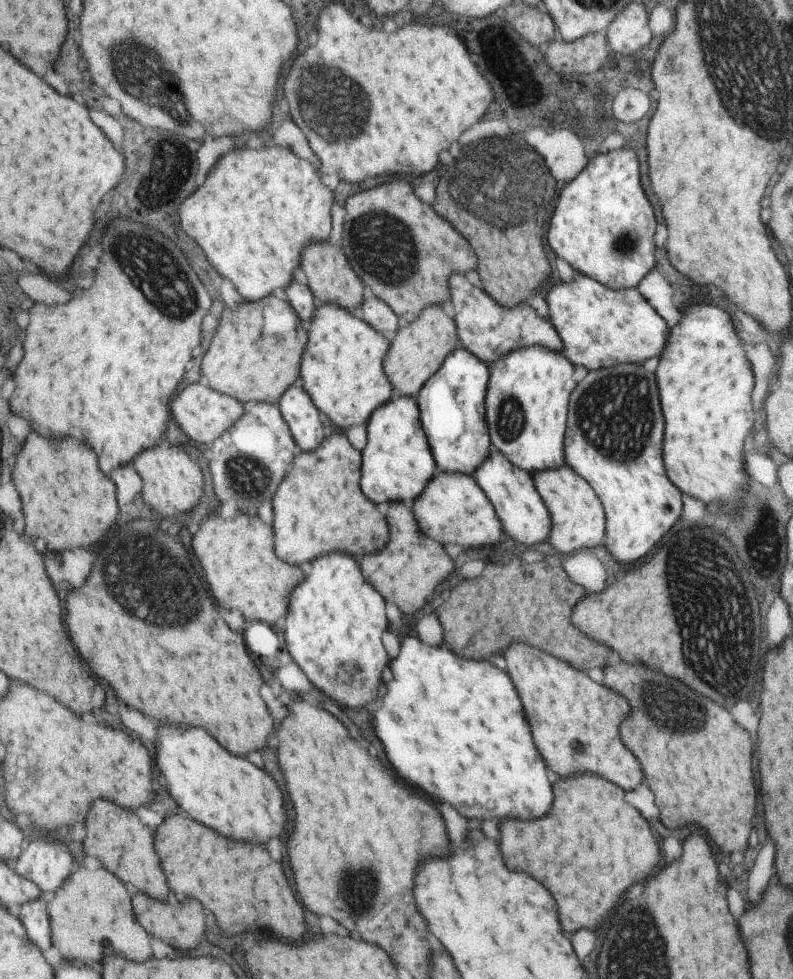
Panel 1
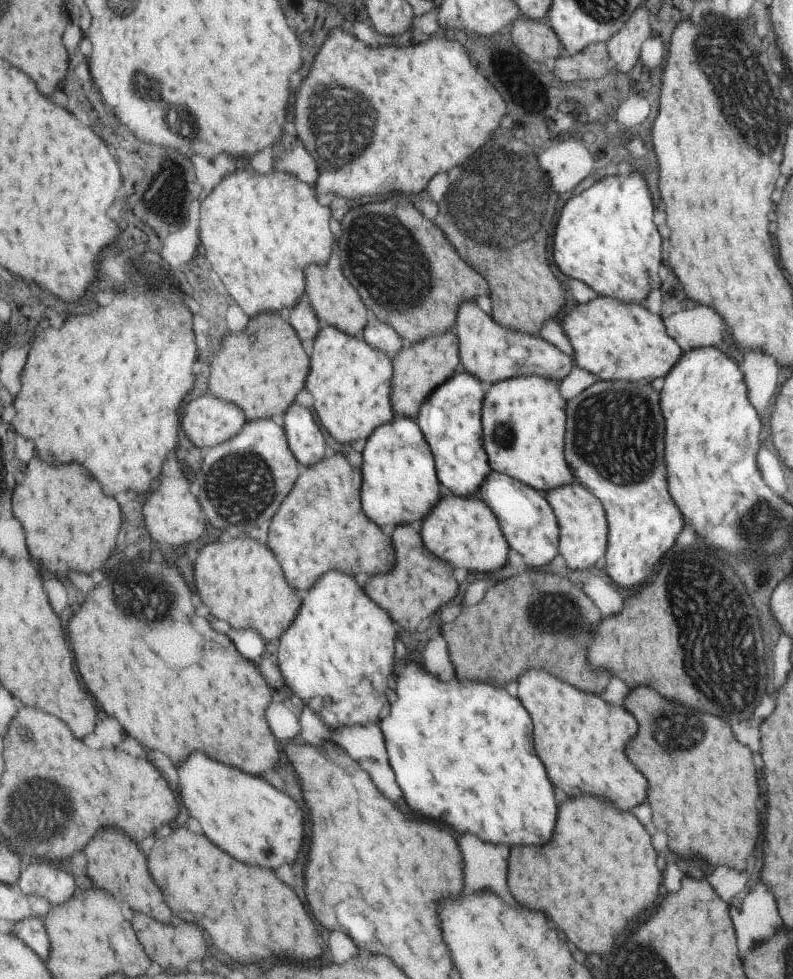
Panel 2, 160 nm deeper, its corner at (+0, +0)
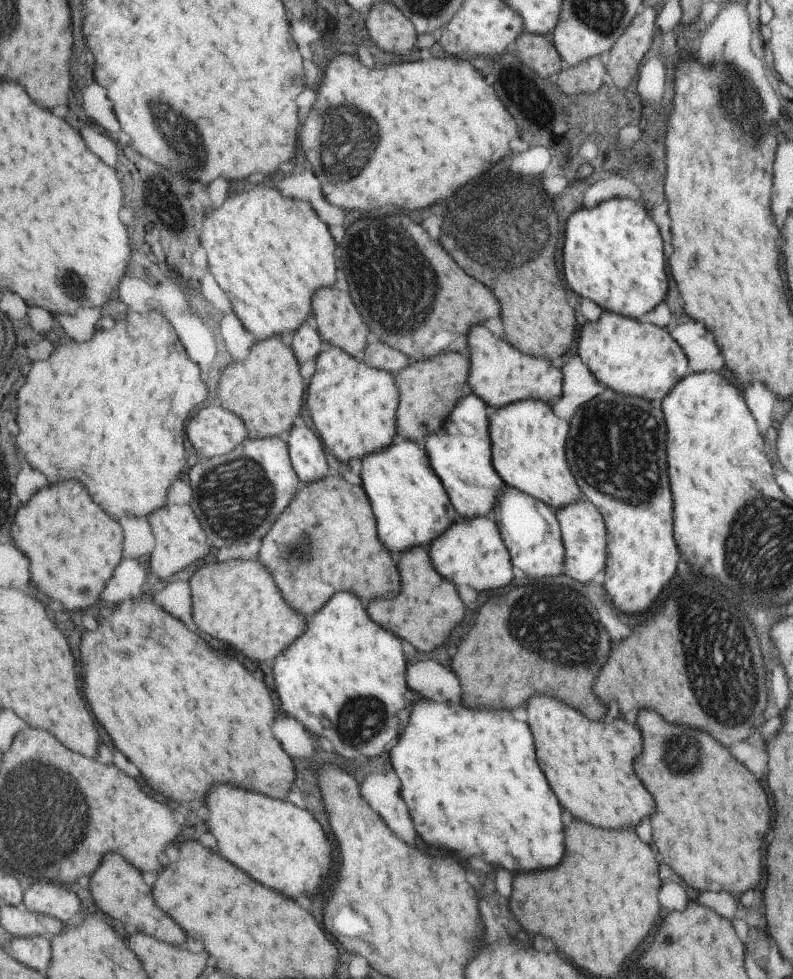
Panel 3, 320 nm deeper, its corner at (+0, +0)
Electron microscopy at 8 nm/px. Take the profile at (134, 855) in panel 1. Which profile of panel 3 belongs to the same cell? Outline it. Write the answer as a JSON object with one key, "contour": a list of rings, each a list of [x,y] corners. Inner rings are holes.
{"contour":[[[111,854],[109,860],[105,860],[105,864],[101,864],[103,868],[97,870],[97,878],[103,876],[103,884],[107,882],[109,888],[101,888],[101,880],[91,880],[93,884],[93,898],[97,902],[97,906],[107,912],[111,918],[115,918],[117,922],[123,922],[124,928],[137,928],[139,932],[145,932],[145,934],[155,937],[157,940],[164,943],[173,944],[175,946],[181,946],[187,942],[187,934],[183,932],[183,928],[171,920],[165,912],[161,912],[157,906],[155,906],[155,900],[153,900],[153,892],[151,888],[145,884],[141,872],[133,872],[133,866],[129,862],[125,862],[121,856],[115,856]],[[115,866],[115,868],[113,868]],[[103,872],[103,874],[99,874]],[[117,872],[117,874],[115,874]],[[133,886],[133,888],[131,888]]]}

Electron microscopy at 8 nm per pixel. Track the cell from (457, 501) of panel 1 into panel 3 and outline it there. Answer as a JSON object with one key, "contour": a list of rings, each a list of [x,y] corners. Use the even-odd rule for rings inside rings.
{"contour":[[[487,517],[459,520],[445,534],[441,535],[427,550],[437,572],[457,586],[471,586],[479,592],[499,590],[511,582],[511,562],[507,549],[501,540],[500,528],[495,520]]]}

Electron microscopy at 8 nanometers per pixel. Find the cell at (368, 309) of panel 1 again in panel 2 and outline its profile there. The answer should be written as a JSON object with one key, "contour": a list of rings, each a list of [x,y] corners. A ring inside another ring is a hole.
{"contour":[[[368,311],[368,317],[368,326],[362,335],[363,340],[369,343],[369,346],[377,350],[383,350],[394,359],[404,347],[404,338],[398,332],[395,332],[391,325],[377,320],[377,315],[373,311]]]}

